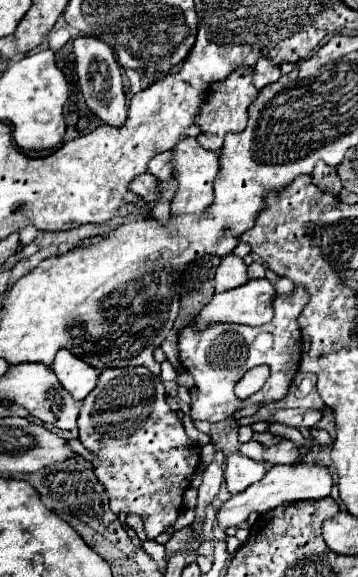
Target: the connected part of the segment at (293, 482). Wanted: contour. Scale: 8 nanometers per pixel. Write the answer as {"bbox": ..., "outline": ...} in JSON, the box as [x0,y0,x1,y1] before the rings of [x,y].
{"bbox":[218,464,332,532],"outline":[[[300,464],[300,466],[272,466],[264,480],[258,484],[252,484],[238,496],[230,496],[222,508],[218,510],[218,526],[226,532],[228,528],[240,526],[252,512],[268,512],[280,504],[290,504],[296,500],[318,500],[326,498],[332,488],[332,476],[328,470],[320,464]]]}

